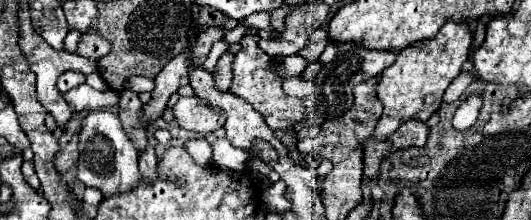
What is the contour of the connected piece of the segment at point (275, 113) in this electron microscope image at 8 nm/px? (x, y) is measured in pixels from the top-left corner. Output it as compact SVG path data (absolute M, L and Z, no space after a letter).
M244 35L242 41L244 45L242 51L236 53L236 59L234 59L234 81L232 81L232 87L230 91L246 101L250 101L250 105L262 113L262 117L266 119L266 123L272 127L272 129L288 129L288 127L294 127L294 123L298 121L313 121L314 125L320 125L324 121L324 115L314 112L310 116L306 115L304 111L304 103L296 97L290 97L282 91L282 79L270 71L270 57L258 47L258 35Z

